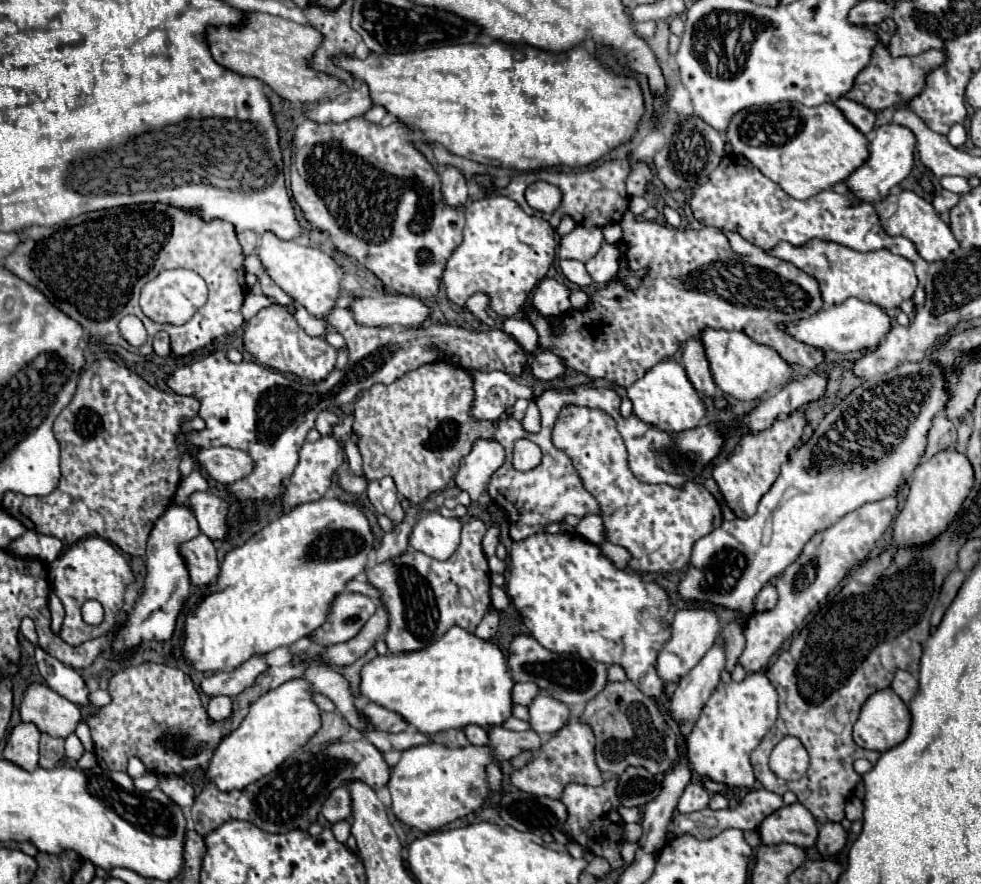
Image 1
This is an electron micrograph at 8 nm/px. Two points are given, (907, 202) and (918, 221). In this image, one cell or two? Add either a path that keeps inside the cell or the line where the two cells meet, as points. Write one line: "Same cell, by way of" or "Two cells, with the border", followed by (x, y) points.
Same cell, by way of (919, 219)

